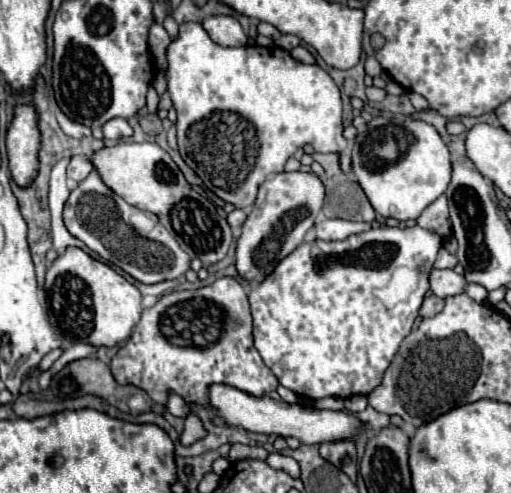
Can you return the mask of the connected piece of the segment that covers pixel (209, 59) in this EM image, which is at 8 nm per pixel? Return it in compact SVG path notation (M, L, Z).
M183 23L179 27L179 37L175 41L171 41L169 51L167 51L167 85L169 85L169 95L173 99L173 105L177 109L177 141L179 141L179 153L183 157L183 161L197 173L197 177L201 177L201 181L205 183L207 189L211 189L219 199L223 199L225 203L231 203L235 207L251 207L255 203L257 197L257 189L259 185L273 173L281 173L285 161L305 143L313 145L315 151L321 153L331 153L331 151L343 151L347 141L343 137L343 125L341 125L341 95L337 93L337 85L335 81L319 67L319 65L305 65L295 61L289 51L271 45L271 47L259 47L259 45L243 45L243 47L223 47L217 45L215 41L211 41L211 37L207 35L207 31L203 29L201 23Z

